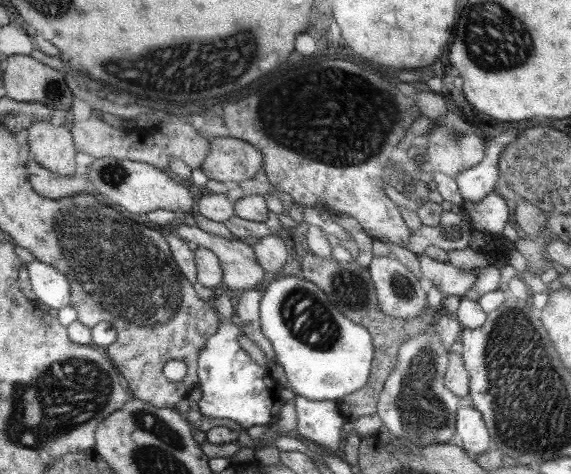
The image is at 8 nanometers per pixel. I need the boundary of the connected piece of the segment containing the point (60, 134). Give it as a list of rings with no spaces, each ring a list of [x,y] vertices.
[[[34,121],[27,131],[29,149],[44,169],[60,177],[72,177],[78,172],[74,161],[76,149],[67,124],[54,127],[48,121]]]

